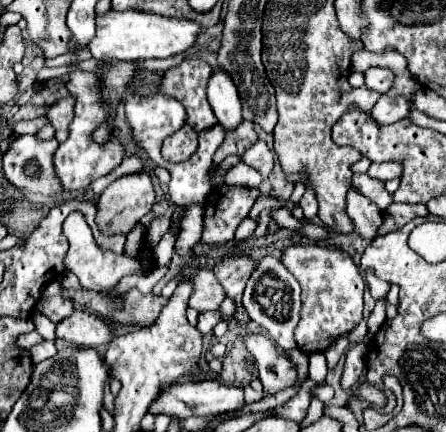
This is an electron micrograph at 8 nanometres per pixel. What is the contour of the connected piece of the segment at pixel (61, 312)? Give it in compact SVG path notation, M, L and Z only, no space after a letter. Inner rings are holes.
M55 295L55 297L41 297L37 303L39 311L49 317L53 323L63 321L65 317L69 317L73 313L73 301L63 297L63 295Z

